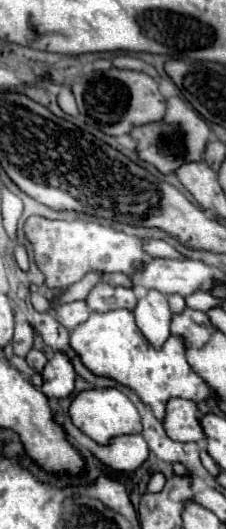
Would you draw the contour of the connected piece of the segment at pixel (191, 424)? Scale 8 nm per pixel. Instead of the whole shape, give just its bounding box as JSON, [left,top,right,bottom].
[164,399,204,441]

